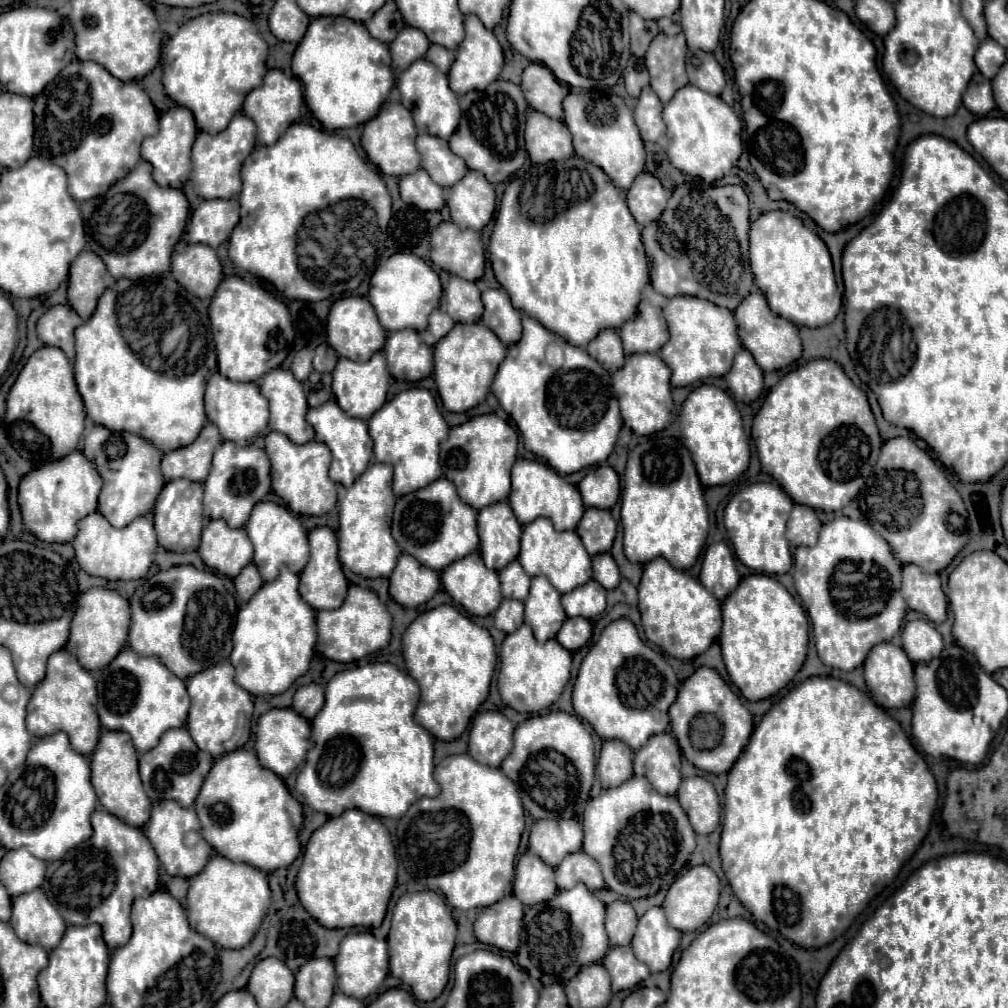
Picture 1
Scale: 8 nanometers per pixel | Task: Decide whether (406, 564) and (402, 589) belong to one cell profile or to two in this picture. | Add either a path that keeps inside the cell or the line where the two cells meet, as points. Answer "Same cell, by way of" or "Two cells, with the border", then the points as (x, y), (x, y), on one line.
Same cell, by way of (397, 579)

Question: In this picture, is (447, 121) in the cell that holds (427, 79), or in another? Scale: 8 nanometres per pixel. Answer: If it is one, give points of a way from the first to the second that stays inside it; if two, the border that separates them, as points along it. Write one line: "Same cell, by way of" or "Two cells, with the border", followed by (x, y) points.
Same cell, by way of (440, 109), (447, 117)

